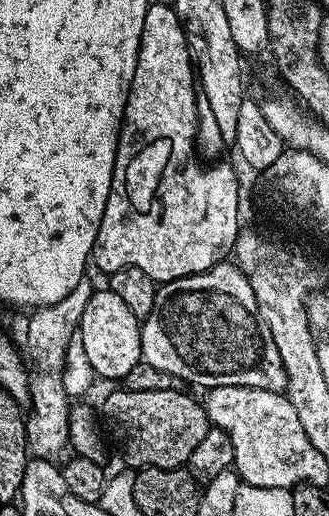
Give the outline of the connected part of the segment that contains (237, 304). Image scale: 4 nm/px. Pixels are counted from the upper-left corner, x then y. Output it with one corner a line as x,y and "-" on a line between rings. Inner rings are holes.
234,262
215,264
201,274
160,283
155,290
153,310
141,320
141,350
143,351
142,361
148,363
149,366
155,366
157,370
165,371
166,374
179,375
183,379
184,385
196,384
197,387
203,388
202,390
210,390
217,386
245,386
270,392
283,392
287,387
287,375
283,369
277,346
273,342
273,338
268,336
262,320
259,319
259,307
257,306
257,298
253,298
253,286
249,286
249,280
240,271
239,265

